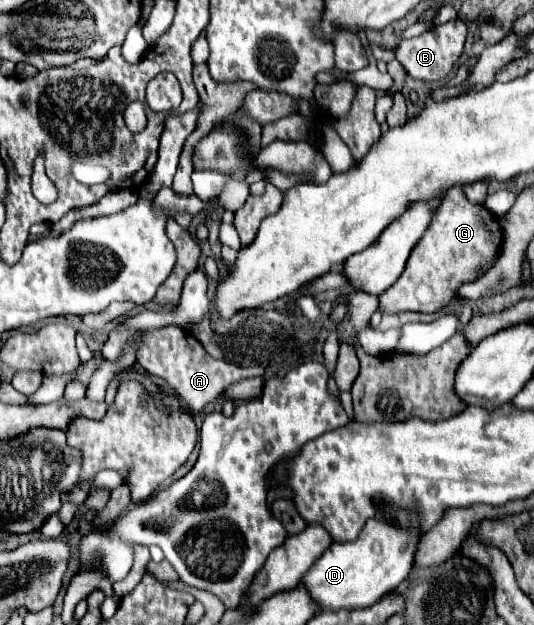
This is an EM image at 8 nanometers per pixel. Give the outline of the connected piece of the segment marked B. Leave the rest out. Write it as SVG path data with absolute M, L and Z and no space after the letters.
M455 19L455 21L447 21L443 25L437 25L431 31L421 33L419 37L413 37L409 41L401 41L395 57L407 69L407 73L413 79L421 79L421 81L439 81L443 77L449 75L451 67L455 65L455 61L459 59L459 55L463 53L463 45L467 39L467 25L463 19Z

